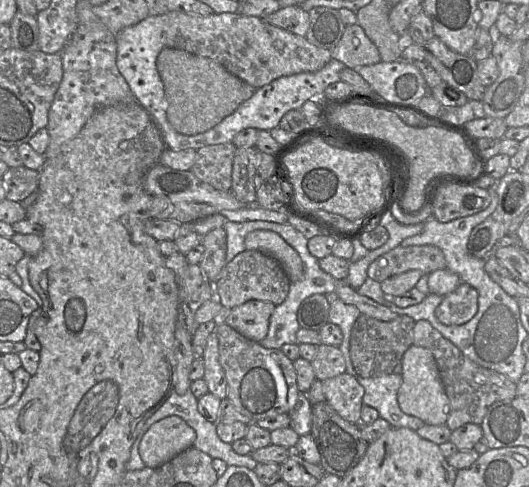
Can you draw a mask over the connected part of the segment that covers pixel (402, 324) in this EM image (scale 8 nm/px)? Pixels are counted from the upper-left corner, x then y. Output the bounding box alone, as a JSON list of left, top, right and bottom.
[350,314,415,378]

